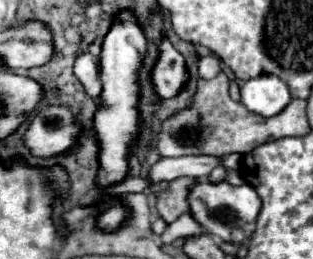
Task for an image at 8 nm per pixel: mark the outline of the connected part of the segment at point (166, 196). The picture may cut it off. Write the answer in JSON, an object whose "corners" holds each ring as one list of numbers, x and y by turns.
{"corners":[[181,177,181,179,171,181,167,185,167,189,157,193,157,211,167,223,171,223,173,219,177,219,177,215,187,211,187,207,189,207,187,195,189,195,189,189,193,187,193,183,197,183,197,179]]}

